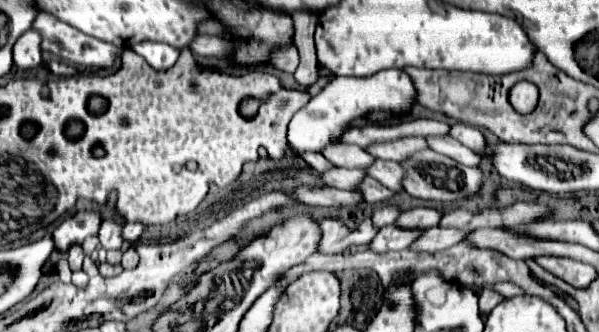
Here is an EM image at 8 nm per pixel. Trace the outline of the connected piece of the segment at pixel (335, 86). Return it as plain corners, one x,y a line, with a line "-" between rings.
398,68
376,72
376,76
336,76
308,106
300,108
288,126
288,144
294,152
322,152
328,144
338,144
340,136
350,128
354,120
364,118
368,112
392,112
408,114
416,104
416,88
412,78

